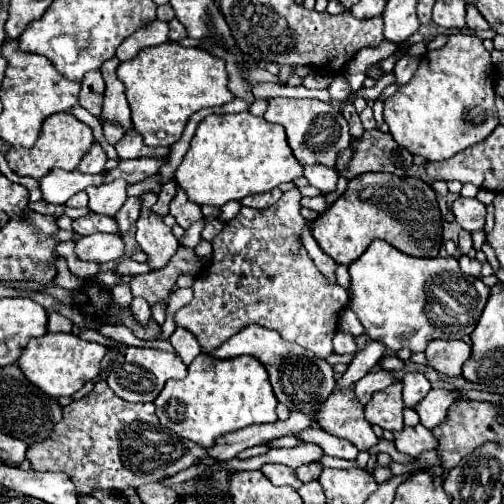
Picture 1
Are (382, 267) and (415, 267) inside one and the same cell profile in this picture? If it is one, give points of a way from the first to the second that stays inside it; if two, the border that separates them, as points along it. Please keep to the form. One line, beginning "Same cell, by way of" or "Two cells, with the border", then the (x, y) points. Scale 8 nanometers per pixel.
Same cell, by way of (398, 267)

